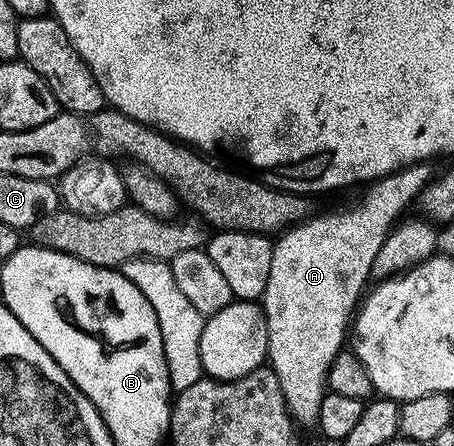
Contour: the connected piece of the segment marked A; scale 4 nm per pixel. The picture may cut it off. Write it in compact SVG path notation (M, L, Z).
M428 162L412 163L402 171L384 175L383 178L368 184L362 190L365 192L354 203L349 203L338 211L314 214L304 223L289 228L274 242L271 274L267 276L267 289L259 300L267 321L267 363L273 368L275 377L279 377L279 389L283 389L283 397L298 424L316 424L319 405L327 394L329 370L335 357L346 346L351 320L366 290L365 282L373 275L372 262L378 256L379 249L382 249L390 231L405 215L403 213L408 209L409 203L411 207L421 190L429 186L434 178L435 171L429 167L432 166Z

